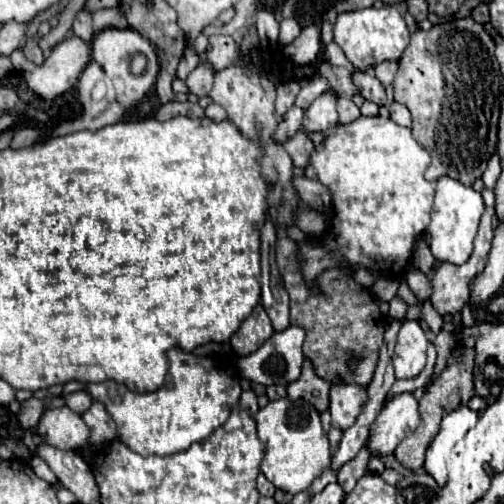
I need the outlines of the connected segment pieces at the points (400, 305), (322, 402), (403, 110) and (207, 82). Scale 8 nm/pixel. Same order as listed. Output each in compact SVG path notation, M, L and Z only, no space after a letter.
M393 297L393 299L389 301L389 305L391 305L391 309L389 309L389 317L403 319L403 315L407 313L407 303L405 303L403 299L399 299L399 297Z
M305 359L303 369L301 369L301 377L297 381L291 381L287 385L287 397L289 399L305 399L309 401L317 411L327 411L329 403L327 403L327 395L329 395L329 387L331 383L321 379L315 371L309 359Z
M393 103L393 105L389 107L389 115L391 115L391 119L393 119L395 123L399 123L399 125L403 125L403 127L411 127L411 113L409 113L407 107L403 107L401 103Z
M197 65L185 79L185 85L189 93L203 97L209 95L209 89L213 87L213 67L211 65Z

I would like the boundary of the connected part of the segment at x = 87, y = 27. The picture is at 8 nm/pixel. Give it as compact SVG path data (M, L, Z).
M81 9L81 11L75 15L75 21L73 21L73 33L75 33L75 35L79 35L83 41L91 41L91 39L93 39L91 11Z

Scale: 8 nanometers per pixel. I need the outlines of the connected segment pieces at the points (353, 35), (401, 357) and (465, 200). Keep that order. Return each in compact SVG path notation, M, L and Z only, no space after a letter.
M387 4L373 5L367 9L339 15L339 19L335 23L335 43L343 49L345 57L357 69L369 69L381 61L401 59L401 55L409 43L409 31L407 31L407 25L405 25L401 13L395 7Z
M403 323L393 355L397 379L413 379L423 371L427 359L427 343L429 341L419 323Z
M439 177L435 181L437 185L437 193L435 193L435 205L431 209L431 223L427 227L429 235L431 235L431 243L429 249L433 253L435 259L439 261L449 261L449 263L465 263L473 251L473 239L477 235L477 227L479 227L479 219L485 211L481 193L477 193L473 187L467 187L463 183L459 183L453 177Z

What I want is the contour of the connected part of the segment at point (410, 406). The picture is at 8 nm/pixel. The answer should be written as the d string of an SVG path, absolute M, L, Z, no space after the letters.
M399 393L377 415L369 433L371 453L393 453L395 447L411 435L421 421L419 401L413 393Z

